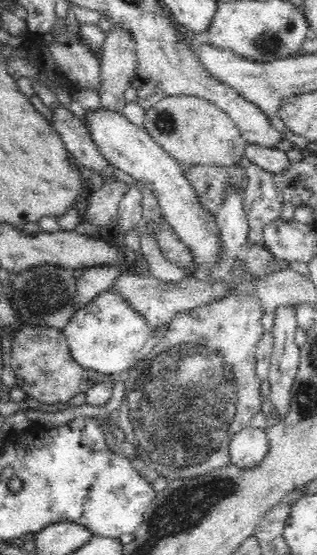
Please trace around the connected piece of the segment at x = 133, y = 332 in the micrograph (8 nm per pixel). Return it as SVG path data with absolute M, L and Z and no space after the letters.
M105 290L84 310L77 311L61 330L68 339L77 363L85 369L97 371L103 377L113 377L137 365L138 353L151 337L153 329L123 298L111 290Z

